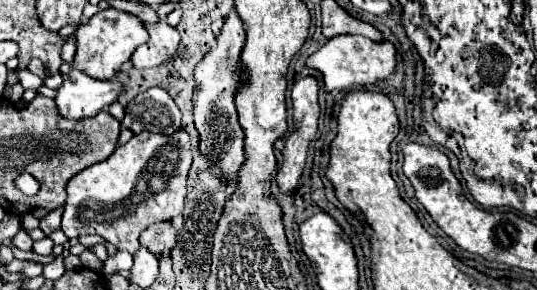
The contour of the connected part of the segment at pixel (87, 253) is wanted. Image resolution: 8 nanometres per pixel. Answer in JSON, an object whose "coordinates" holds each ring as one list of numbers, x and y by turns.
{"coordinates":[[85,250,82,254,79,255,79,258,83,267,87,267,88,269,99,271,99,268,102,266,101,261,90,250]]}

